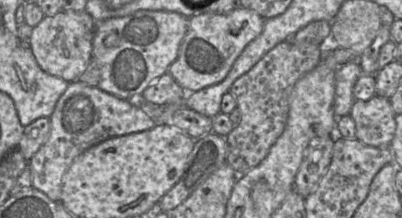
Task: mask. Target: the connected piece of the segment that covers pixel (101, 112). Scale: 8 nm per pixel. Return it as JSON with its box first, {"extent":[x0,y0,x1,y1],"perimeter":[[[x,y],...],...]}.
{"extent":[29,81,155,202],"perimeter":[[[80,81],[69,83],[50,117],[51,129],[46,142],[29,160],[32,187],[52,201],[61,202],[63,177],[74,160],[84,151],[109,138],[150,130],[155,122],[129,101],[88,86]]]}

